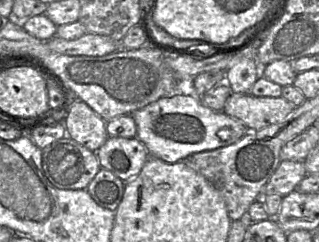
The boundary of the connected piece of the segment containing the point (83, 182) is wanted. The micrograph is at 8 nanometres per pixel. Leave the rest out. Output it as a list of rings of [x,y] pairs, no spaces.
[[[67,135],[42,149],[42,171],[56,188],[87,189],[100,169],[96,152]]]

